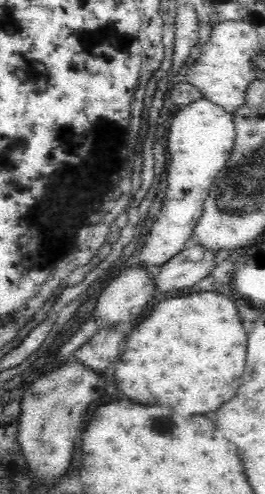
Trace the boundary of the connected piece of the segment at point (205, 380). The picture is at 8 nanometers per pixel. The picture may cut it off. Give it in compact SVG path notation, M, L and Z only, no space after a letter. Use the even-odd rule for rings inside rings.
M199 290L199 292L193 292L188 294L185 297L175 297L165 299L159 304L155 305L151 309L151 314L131 332L131 336L127 338L127 342L125 342L125 352L121 354L121 358L119 358L119 362L115 362L115 382L117 382L117 386L119 389L119 393L125 394L126 398L121 400L131 400L131 402L135 402L135 404L139 404L139 406L149 406L149 404L154 404L149 406L149 408L155 408L155 412L161 412L161 417L170 417L173 413L173 408L177 405L177 412L181 414L181 416L187 416L187 414L207 414L207 412L215 412L221 404L225 404L227 400L231 400L235 394L237 394L237 388L241 386L241 376L243 376L243 366L245 366L245 344L247 344L247 332L243 330L243 326L241 326L241 320L239 320L239 314L237 314L237 308L235 308L235 304L227 298L227 296L223 296L223 294L217 294L217 292L209 292L209 290ZM187 302L191 302L191 304L195 304L195 308L191 306L187 306ZM165 390L171 394L171 398L173 396L177 396L177 400L179 400L179 404L157 404L157 398L163 398L163 394L165 394Z

